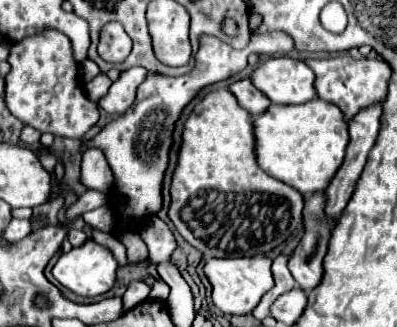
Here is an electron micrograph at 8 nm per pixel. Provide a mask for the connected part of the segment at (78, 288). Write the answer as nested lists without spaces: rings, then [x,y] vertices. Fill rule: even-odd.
[[[93,239],[85,241],[81,247],[73,247],[69,253],[63,253],[57,265],[53,267],[55,279],[81,297],[97,297],[101,293],[107,293],[115,283],[115,273],[117,273],[117,259],[113,257],[111,249],[95,243]]]

